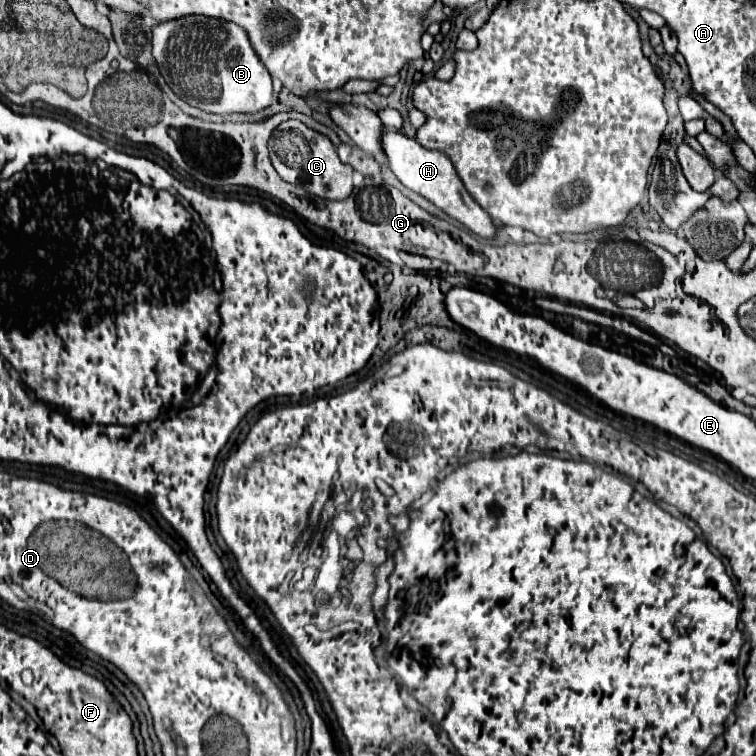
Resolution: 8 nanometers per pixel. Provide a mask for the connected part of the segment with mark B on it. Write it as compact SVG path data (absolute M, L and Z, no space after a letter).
M181 17L179 21L161 21L153 27L153 57L159 65L161 75L169 83L169 87L189 105L199 107L209 113L255 113L271 105L273 85L271 75L265 65L259 61L247 33L243 27L215 19L215 17Z

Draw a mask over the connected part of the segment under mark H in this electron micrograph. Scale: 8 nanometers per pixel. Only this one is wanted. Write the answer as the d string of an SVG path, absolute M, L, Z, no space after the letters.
M383 129L381 137L379 137L379 143L381 143L381 149L387 157L387 163L389 163L391 171L397 175L397 179L407 189L423 195L425 199L435 203L439 209L443 209L449 217L461 221L463 225L467 225L473 233L477 233L481 237L491 237L495 233L493 219L467 193L467 189L461 183L461 179L459 179L453 163L449 161L449 157L445 157L441 151L429 151L423 145L419 145L417 139L411 139L405 133L393 131L393 129Z

